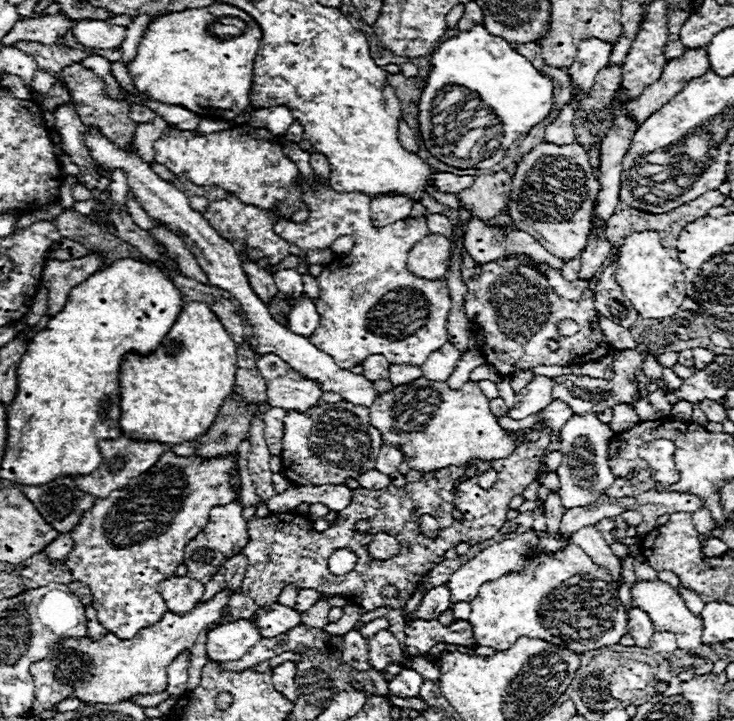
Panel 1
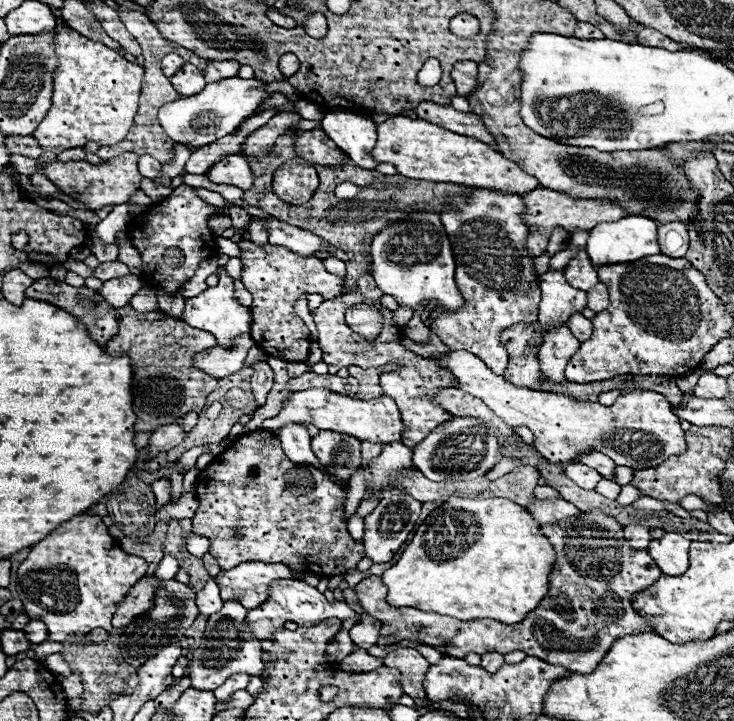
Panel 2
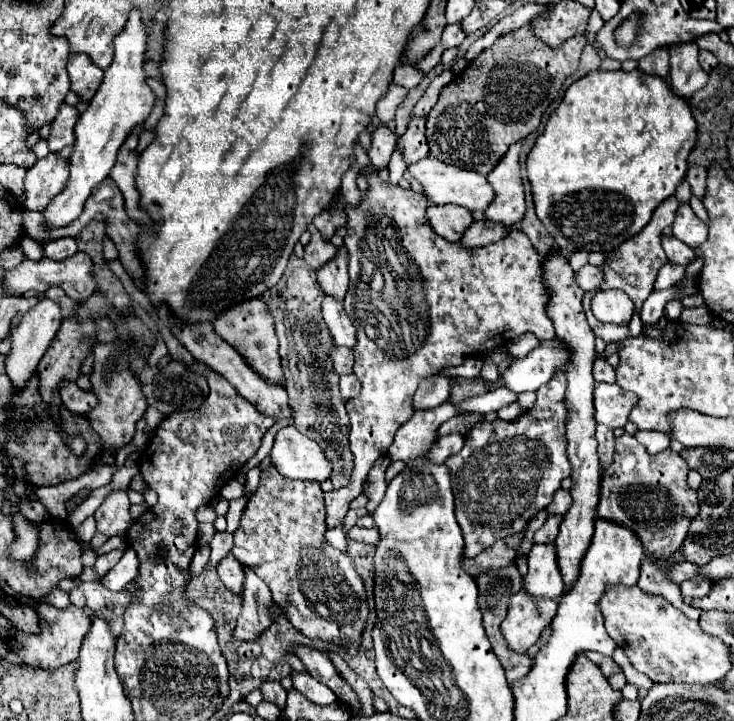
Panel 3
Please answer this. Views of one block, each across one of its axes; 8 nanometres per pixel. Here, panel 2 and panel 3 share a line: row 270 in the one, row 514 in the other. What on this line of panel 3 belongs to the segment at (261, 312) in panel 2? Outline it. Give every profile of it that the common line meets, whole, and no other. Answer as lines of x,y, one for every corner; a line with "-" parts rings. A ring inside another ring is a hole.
268,468
262,472
260,486
248,498
248,504
242,512
240,528
234,534
232,554
254,568
256,574
270,586
272,598
276,602
282,602
288,620
298,632
302,632
310,640
332,642
344,648
350,656
356,656
362,646
362,632
370,612
366,602
366,588
348,554
340,554
334,548
330,548
330,552
316,552
328,546
324,538
326,530
326,506
320,484
314,480
290,480
278,474
276,468

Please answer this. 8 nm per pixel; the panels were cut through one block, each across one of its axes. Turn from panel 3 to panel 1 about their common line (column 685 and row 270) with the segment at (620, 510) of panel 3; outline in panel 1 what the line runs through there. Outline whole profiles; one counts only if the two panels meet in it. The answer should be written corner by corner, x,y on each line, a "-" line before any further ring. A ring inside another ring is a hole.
464,248
460,268
462,280
468,286
464,314
484,334
480,352
502,378
536,366
566,368
570,364
596,362
608,354
610,346
598,326
598,312
594,310
594,292
586,290
578,302
562,300
552,290
546,276
530,262
520,262
518,258
502,258
478,266
-
562,320
578,322
580,332
574,336
560,336
558,322
-
550,338
558,340
560,344
560,350
552,354
548,354
546,348
546,340

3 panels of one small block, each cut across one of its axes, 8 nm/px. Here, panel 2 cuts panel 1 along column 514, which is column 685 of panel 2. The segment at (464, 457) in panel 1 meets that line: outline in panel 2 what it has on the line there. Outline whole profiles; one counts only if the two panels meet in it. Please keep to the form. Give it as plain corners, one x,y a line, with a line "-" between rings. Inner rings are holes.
454,350
446,358
436,360
440,366
452,370
460,390
482,398
484,404
488,404
506,424
528,426
534,432
536,450
552,464
568,466
574,464
578,456
590,450
598,450
612,458
618,466
644,470
654,468
666,458
686,450
680,420
672,414
670,402
658,392
634,390
620,394
612,406
602,406
600,402
576,400
566,394
514,386
502,376
490,372
484,362
466,350

